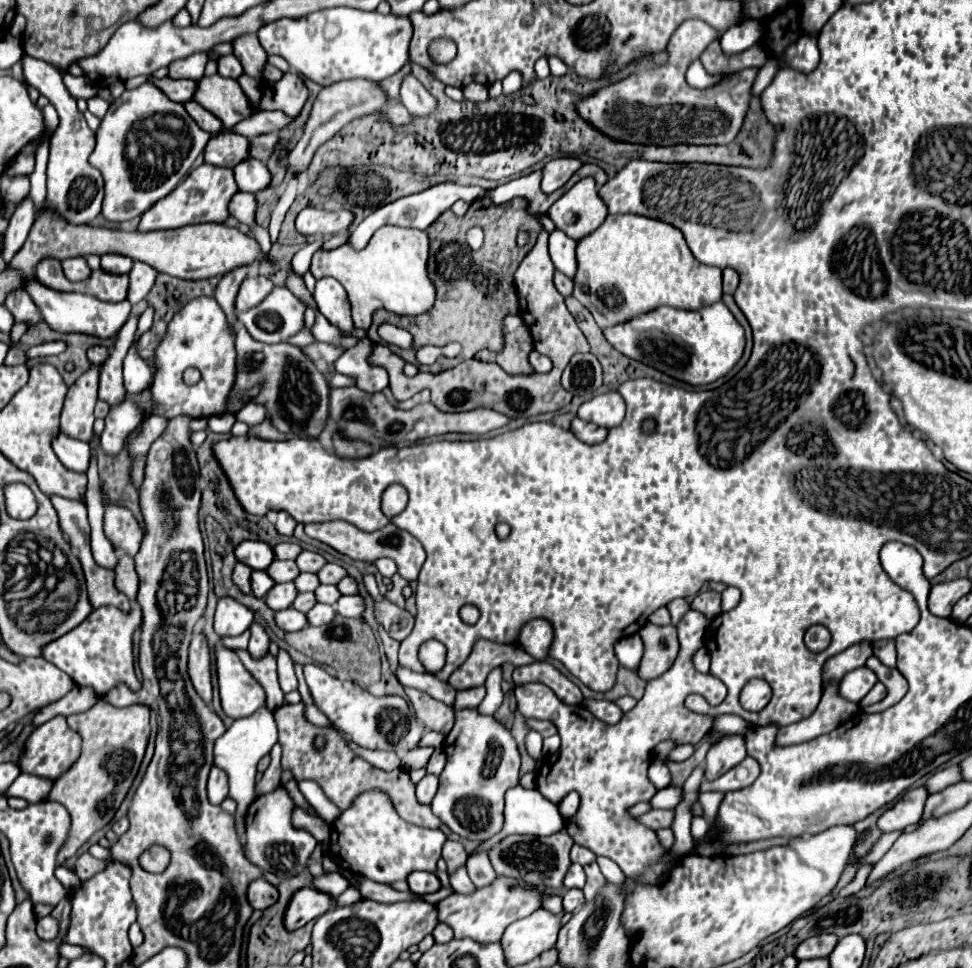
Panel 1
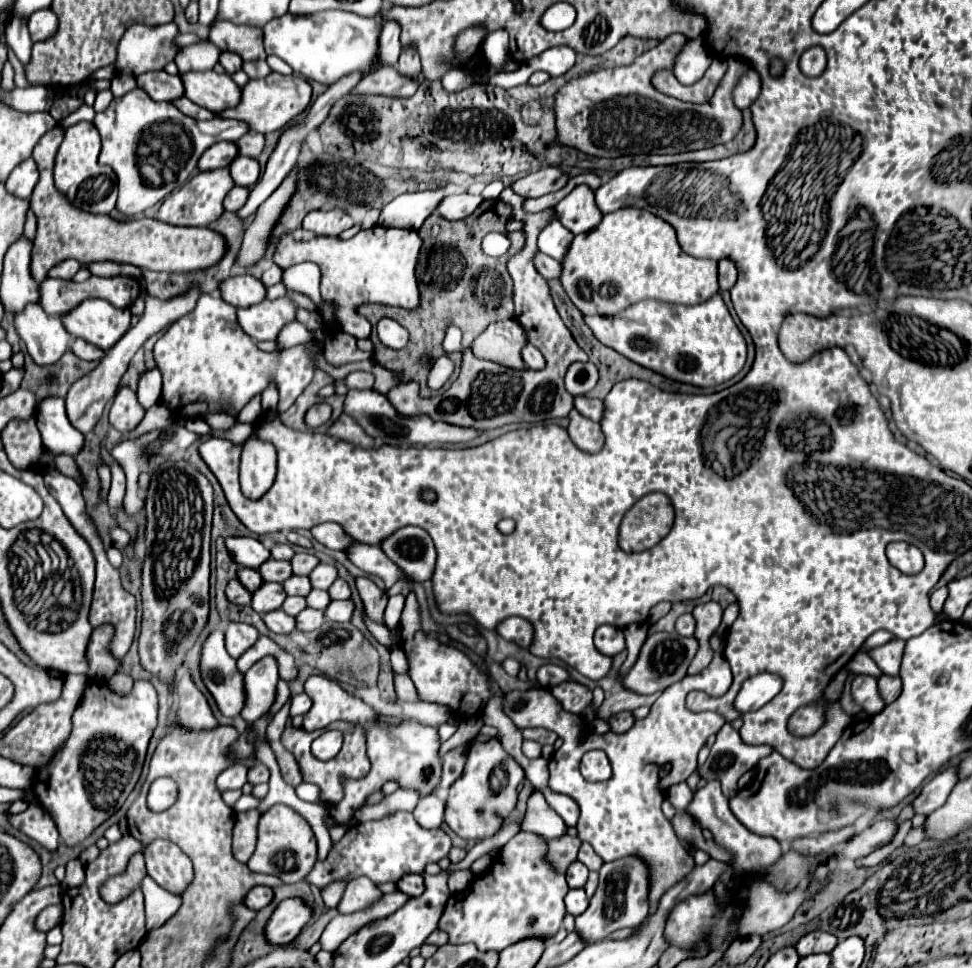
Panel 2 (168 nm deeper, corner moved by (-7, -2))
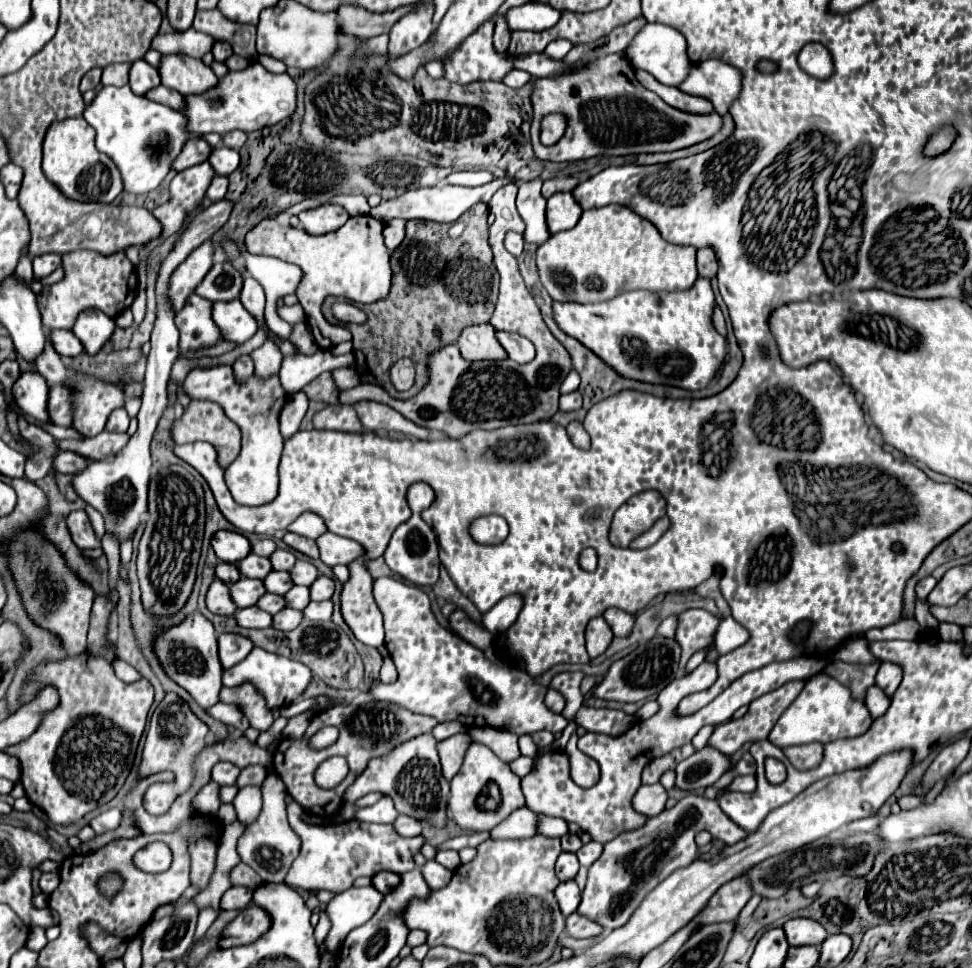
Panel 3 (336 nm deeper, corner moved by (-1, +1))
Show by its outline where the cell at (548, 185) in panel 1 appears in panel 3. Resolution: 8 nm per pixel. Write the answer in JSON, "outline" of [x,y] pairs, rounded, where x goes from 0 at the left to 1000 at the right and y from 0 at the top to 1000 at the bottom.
{"outline":[[[507,184],[503,190],[491,192],[491,194],[476,194],[476,192],[445,192],[445,194],[429,194],[429,196],[421,196],[417,198],[417,202],[410,202],[408,207],[398,207],[392,209],[390,213],[382,215],[382,223],[392,227],[392,229],[400,229],[404,225],[417,225],[417,227],[445,227],[445,229],[468,229],[476,223],[476,219],[480,219],[487,211],[491,209],[503,209],[505,202],[522,192],[522,190],[530,190],[528,184]]]}

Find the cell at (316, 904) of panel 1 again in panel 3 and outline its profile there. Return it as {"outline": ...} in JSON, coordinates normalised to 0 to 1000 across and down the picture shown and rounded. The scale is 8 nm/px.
{"outline":[[[266,936],[252,938],[238,955],[231,959],[231,967],[227,969],[227,979],[240,979],[240,977],[254,977],[266,971],[271,965],[275,965],[279,959],[279,946],[275,940]]]}

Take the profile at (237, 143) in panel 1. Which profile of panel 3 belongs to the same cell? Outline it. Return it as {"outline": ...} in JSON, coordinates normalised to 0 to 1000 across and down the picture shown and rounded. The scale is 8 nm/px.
{"outline":[[[199,143],[199,145],[194,145],[194,149],[190,149],[186,161],[178,167],[178,176],[186,178],[190,174],[207,169],[207,167],[215,165],[217,157],[219,157],[219,151],[215,147],[211,147],[209,143]]]}

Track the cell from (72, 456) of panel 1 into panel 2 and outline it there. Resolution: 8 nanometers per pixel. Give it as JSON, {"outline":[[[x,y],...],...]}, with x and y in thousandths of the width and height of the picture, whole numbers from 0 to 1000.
{"outline":[[[46,410],[36,420],[38,443],[44,460],[57,470],[77,470],[85,462],[85,449],[71,437],[67,427],[67,414],[63,410]]]}

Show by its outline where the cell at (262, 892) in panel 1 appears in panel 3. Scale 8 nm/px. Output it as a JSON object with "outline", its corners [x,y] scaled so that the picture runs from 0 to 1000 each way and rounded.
{"outline":[[[236,917],[227,928],[227,938],[231,940],[248,940],[254,938],[260,930],[260,919],[256,917]]]}

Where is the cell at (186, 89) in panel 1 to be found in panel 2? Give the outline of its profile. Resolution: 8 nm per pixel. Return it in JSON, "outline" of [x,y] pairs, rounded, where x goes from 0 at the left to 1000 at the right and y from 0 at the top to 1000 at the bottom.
{"outline":[[[153,73],[141,77],[141,90],[145,90],[157,104],[178,104],[188,98],[188,86],[184,77],[174,77],[170,73]]]}

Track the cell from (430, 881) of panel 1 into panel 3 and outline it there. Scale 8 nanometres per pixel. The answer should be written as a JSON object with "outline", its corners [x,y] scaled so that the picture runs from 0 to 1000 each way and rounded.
{"outline":[[[390,901],[388,905],[384,905],[384,915],[386,915],[390,921],[394,921],[394,924],[402,921],[402,919],[408,917],[410,913],[413,913],[413,905],[406,903],[406,901]]]}

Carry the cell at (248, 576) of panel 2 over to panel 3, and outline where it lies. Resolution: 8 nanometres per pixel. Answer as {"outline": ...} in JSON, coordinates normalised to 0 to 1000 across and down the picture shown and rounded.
{"outline":[[[227,581],[227,583],[223,585],[221,593],[223,593],[223,597],[229,599],[231,603],[242,603],[242,601],[248,597],[246,587],[244,587],[242,583],[234,583],[234,581]]]}

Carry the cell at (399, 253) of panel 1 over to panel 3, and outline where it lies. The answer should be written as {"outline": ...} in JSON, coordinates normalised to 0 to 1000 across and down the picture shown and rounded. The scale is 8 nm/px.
{"outline":[[[380,221],[359,225],[359,229],[355,229],[349,238],[330,244],[316,242],[314,238],[308,236],[289,233],[283,227],[271,227],[269,231],[264,231],[264,236],[260,236],[254,242],[252,254],[256,262],[281,264],[310,275],[314,285],[310,298],[306,300],[306,308],[314,318],[316,333],[320,337],[324,353],[328,355],[328,360],[338,362],[341,357],[361,351],[361,341],[353,335],[341,335],[334,331],[330,322],[330,314],[334,306],[345,304],[345,306],[359,308],[367,314],[382,314],[394,310],[402,300],[402,287],[404,287],[402,260],[396,254],[394,236],[396,231]]]}

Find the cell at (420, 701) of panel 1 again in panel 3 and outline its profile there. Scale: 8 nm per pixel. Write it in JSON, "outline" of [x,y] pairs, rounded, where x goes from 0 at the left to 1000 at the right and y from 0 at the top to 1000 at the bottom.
{"outline":[[[398,678],[398,680],[394,682],[394,690],[392,690],[392,705],[402,707],[402,705],[406,705],[406,702],[408,702],[408,692],[406,692],[404,682]]]}

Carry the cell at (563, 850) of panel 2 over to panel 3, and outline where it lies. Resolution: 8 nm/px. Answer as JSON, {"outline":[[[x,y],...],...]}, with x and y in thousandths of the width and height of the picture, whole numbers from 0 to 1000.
{"outline":[[[590,862],[577,864],[577,876],[579,876],[579,880],[594,880],[598,874],[600,874],[600,870],[596,868],[596,864],[590,864]]]}

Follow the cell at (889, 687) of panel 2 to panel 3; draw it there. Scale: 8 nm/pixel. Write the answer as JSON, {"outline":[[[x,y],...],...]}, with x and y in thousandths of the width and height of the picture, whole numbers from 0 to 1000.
{"outline":[[[908,684],[906,688],[904,688],[904,694],[902,694],[902,698],[900,698],[900,707],[913,717],[913,719],[917,719],[921,713],[923,713],[923,709],[927,707],[927,690],[923,688],[923,686],[917,686],[917,684]]]}

